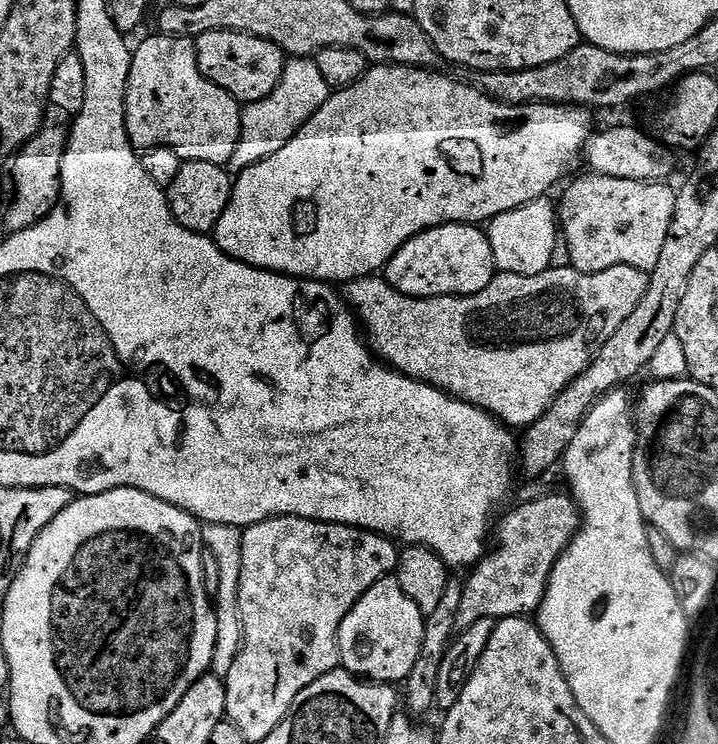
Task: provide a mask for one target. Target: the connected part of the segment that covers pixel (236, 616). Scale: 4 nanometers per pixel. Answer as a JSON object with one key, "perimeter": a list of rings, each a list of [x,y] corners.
{"perimeter":[[[204,524],[200,529],[206,551],[214,554],[218,561],[218,590],[214,594],[214,611],[218,622],[218,639],[214,642],[214,658],[211,675],[225,677],[230,674],[230,666],[234,666],[234,658],[238,658],[240,647],[244,641],[242,618],[238,610],[238,586],[242,578],[242,538],[241,529],[221,524]]]}

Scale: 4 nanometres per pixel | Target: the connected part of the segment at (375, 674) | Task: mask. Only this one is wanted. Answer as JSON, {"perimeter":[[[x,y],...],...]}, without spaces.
{"perimeter":[[[395,575],[384,577],[346,614],[340,627],[340,663],[343,671],[368,682],[399,685],[407,680],[424,641],[424,615],[396,580]]]}

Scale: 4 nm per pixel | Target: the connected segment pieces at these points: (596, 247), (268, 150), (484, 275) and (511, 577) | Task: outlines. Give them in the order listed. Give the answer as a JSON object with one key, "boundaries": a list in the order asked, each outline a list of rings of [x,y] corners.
{"boundaries":[[[[587,174],[580,176],[558,200],[558,224],[562,229],[562,240],[568,243],[571,267],[580,272],[601,272],[614,266],[634,266],[638,270],[652,273],[658,266],[662,246],[666,246],[666,234],[670,234],[670,222],[674,218],[677,189],[668,182],[634,182],[626,178],[610,178]]],[[[292,58],[282,70],[282,78],[278,86],[266,98],[255,100],[253,104],[244,104],[240,114],[240,137],[238,146],[234,146],[234,154],[226,165],[229,172],[239,174],[250,166],[270,158],[270,154],[278,154],[290,138],[302,130],[302,126],[328,101],[330,89],[326,78],[322,78],[322,70],[318,70],[315,59]]],[[[444,224],[440,228],[431,228],[428,232],[418,234],[410,242],[406,242],[390,258],[388,267],[383,269],[382,275],[394,290],[407,296],[417,296],[425,300],[435,296],[469,296],[478,294],[490,286],[490,282],[497,275],[494,262],[494,250],[490,250],[488,233],[483,227],[475,224]]],[[[568,494],[540,496],[506,513],[504,521],[495,525],[490,551],[467,573],[464,580],[457,629],[474,626],[474,622],[482,618],[495,621],[505,616],[528,618],[539,612],[550,574],[558,558],[580,531],[581,523],[580,505]]]]}

